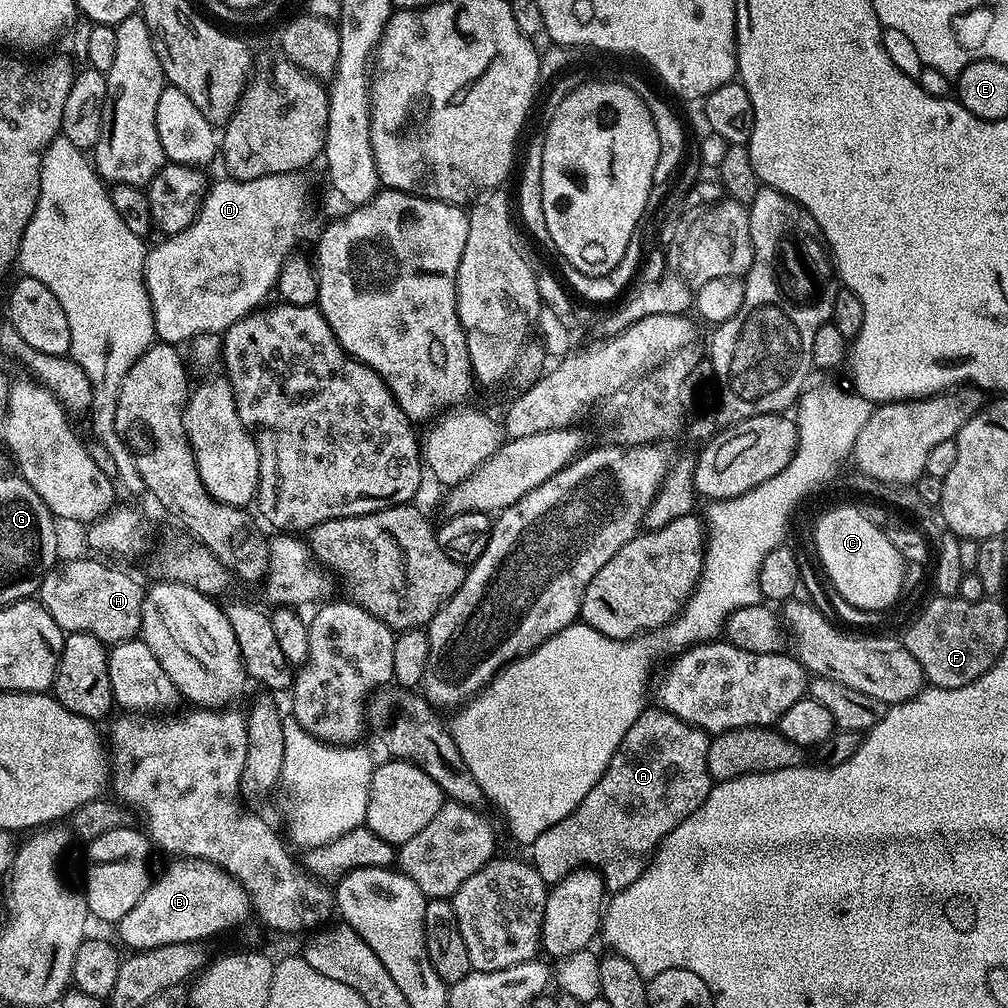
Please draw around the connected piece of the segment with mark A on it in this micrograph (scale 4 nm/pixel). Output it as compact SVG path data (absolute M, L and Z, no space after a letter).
M659 706L645 707L643 714L626 730L626 738L614 750L602 778L594 782L594 790L582 798L582 802L562 822L554 822L550 830L542 830L538 838L530 846L530 863L532 868L541 875L548 886L557 884L566 874L575 868L587 866L595 868L604 878L605 889L609 893L620 892L630 882L634 882L648 867L649 854L656 851L656 845L678 826L710 794L714 783L707 770L707 748L709 733L695 728L682 718L670 714Z

